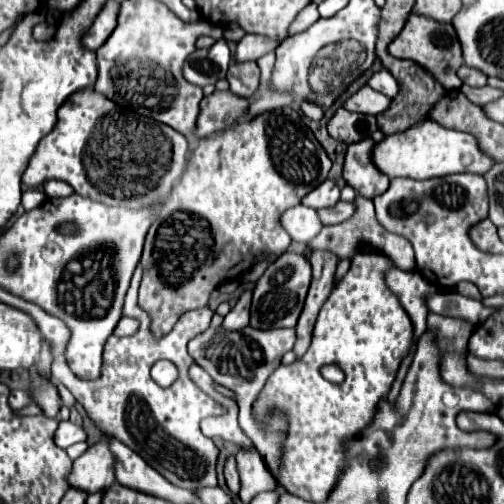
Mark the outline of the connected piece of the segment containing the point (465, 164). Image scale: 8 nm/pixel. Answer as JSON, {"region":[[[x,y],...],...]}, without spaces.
{"region":[[[424,120],[418,126],[412,126],[400,134],[390,134],[374,148],[374,162],[376,166],[388,176],[388,178],[414,178],[414,180],[430,180],[440,178],[448,174],[458,172],[474,172],[474,174],[486,174],[496,160],[484,150],[480,150],[480,144],[476,138],[468,132],[458,132],[440,126],[434,120]]]}

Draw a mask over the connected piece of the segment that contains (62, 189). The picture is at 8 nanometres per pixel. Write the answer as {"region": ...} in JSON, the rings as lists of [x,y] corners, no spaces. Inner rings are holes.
{"region":[[[48,180],[48,182],[44,182],[44,194],[50,196],[50,198],[54,198],[54,196],[68,196],[72,192],[74,190],[70,188],[70,184],[66,184],[62,180]]]}

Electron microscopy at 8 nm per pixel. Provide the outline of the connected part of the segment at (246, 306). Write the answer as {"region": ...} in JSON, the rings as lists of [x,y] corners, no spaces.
{"region":[[[244,292],[240,296],[240,300],[236,302],[236,306],[224,316],[222,328],[224,330],[242,330],[248,326],[248,318],[250,318],[250,300],[252,300],[252,292]]]}

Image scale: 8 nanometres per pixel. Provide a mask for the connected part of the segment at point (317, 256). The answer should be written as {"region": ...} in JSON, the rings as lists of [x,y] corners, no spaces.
{"region":[[[312,250],[310,264],[312,264],[312,284],[310,284],[310,290],[308,290],[308,296],[306,296],[304,310],[302,310],[302,314],[298,318],[298,324],[296,324],[298,340],[294,344],[294,352],[298,356],[302,356],[310,346],[312,328],[314,328],[318,310],[324,304],[324,300],[328,298],[328,294],[332,292],[332,286],[334,286],[338,258],[330,250]]]}

